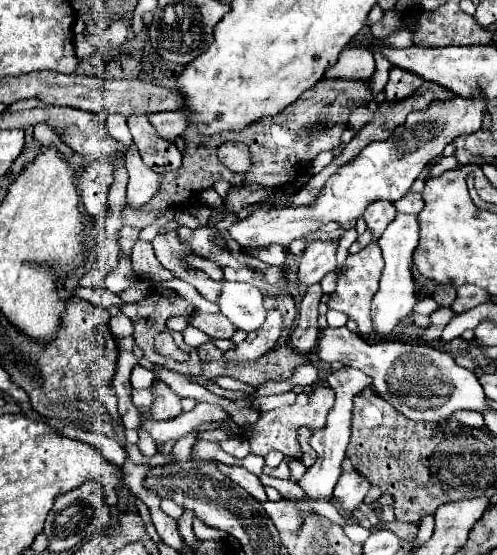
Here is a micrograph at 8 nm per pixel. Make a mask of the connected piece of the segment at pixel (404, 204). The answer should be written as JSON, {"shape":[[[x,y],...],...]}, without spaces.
{"shape":[[[408,193],[406,197],[402,197],[394,203],[394,207],[400,213],[414,213],[414,215],[418,215],[422,211],[422,205],[424,205],[424,201],[422,201],[420,193]]]}

